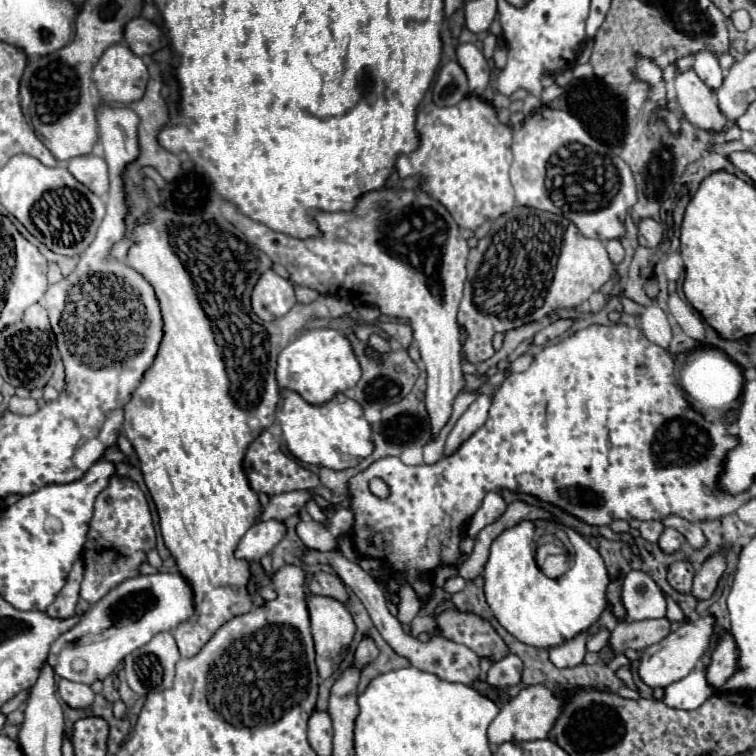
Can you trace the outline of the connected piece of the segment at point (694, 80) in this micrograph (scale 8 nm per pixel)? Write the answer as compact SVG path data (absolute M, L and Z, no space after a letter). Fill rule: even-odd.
M693 70L677 74L675 90L677 90L677 102L681 106L681 112L691 124L711 134L723 130L727 120L725 116L721 116L715 104L713 90L707 88Z

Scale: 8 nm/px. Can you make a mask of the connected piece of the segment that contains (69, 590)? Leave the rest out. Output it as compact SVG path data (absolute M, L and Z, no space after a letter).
M77 560L73 564L73 570L69 574L69 580L65 584L65 588L59 592L57 600L45 610L47 616L51 618L59 618L59 620L67 620L75 616L75 606L79 600L79 586L83 580L83 562Z

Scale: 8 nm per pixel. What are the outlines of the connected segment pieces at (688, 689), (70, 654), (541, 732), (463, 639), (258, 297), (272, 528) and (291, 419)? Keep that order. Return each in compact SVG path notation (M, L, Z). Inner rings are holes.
M693 670L687 678L669 684L665 688L663 702L669 708L681 710L695 710L699 708L709 696L713 696L713 688L705 680L705 670Z
M157 572L151 576L135 576L111 588L95 602L79 622L63 632L49 650L47 662L55 674L71 682L93 684L113 674L117 664L133 650L145 646L155 634L175 630L193 614L193 592L181 574ZM75 660L81 660L81 670L75 670Z
M535 684L535 686L523 688L513 700L509 700L499 710L499 714L489 724L489 728L487 728L489 742L503 744L503 742L525 742L525 740L547 738L549 728L553 728L559 714L561 714L561 698L555 698L551 688L547 688L545 684Z
M451 608L437 614L435 622L441 636L471 648L481 658L489 658L491 664L503 660L509 654L507 644L495 632L491 622L473 612L461 612L457 608Z
M265 270L259 276L251 294L251 308L261 320L277 320L285 316L295 304L295 290L287 278L279 276L275 270Z
M261 520L253 524L247 534L241 538L235 556L245 558L249 562L261 560L265 554L269 554L277 542L281 542L287 534L285 522L281 520Z
M281 390L281 400L277 404L277 424L281 426L289 452L305 464L345 470L357 466L373 452L373 442L369 440L371 426L365 420L361 406L347 398L343 392L335 394L327 404L313 406L305 402L297 392Z

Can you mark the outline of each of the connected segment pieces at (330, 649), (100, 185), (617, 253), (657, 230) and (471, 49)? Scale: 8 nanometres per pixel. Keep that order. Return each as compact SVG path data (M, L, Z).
M307 594L307 608L309 608L311 632L313 632L313 640L315 640L315 652L317 652L317 670L319 670L321 678L329 678L335 672L337 664L343 660L343 654L353 640L355 624L353 624L349 610L345 608L345 604L335 598Z
M93 154L79 156L79 158L71 158L67 162L67 168L93 194L105 196L109 192L109 172L107 172L107 164L105 164L103 158L93 156Z
M611 240L607 242L607 252L609 252L609 258L613 264L619 264L623 260L623 246L619 240Z
M651 218L639 222L639 244L645 248L655 248L663 238L663 226Z
M461 44L455 48L457 64L465 70L469 80L469 92L479 96L489 86L489 66L475 44Z

